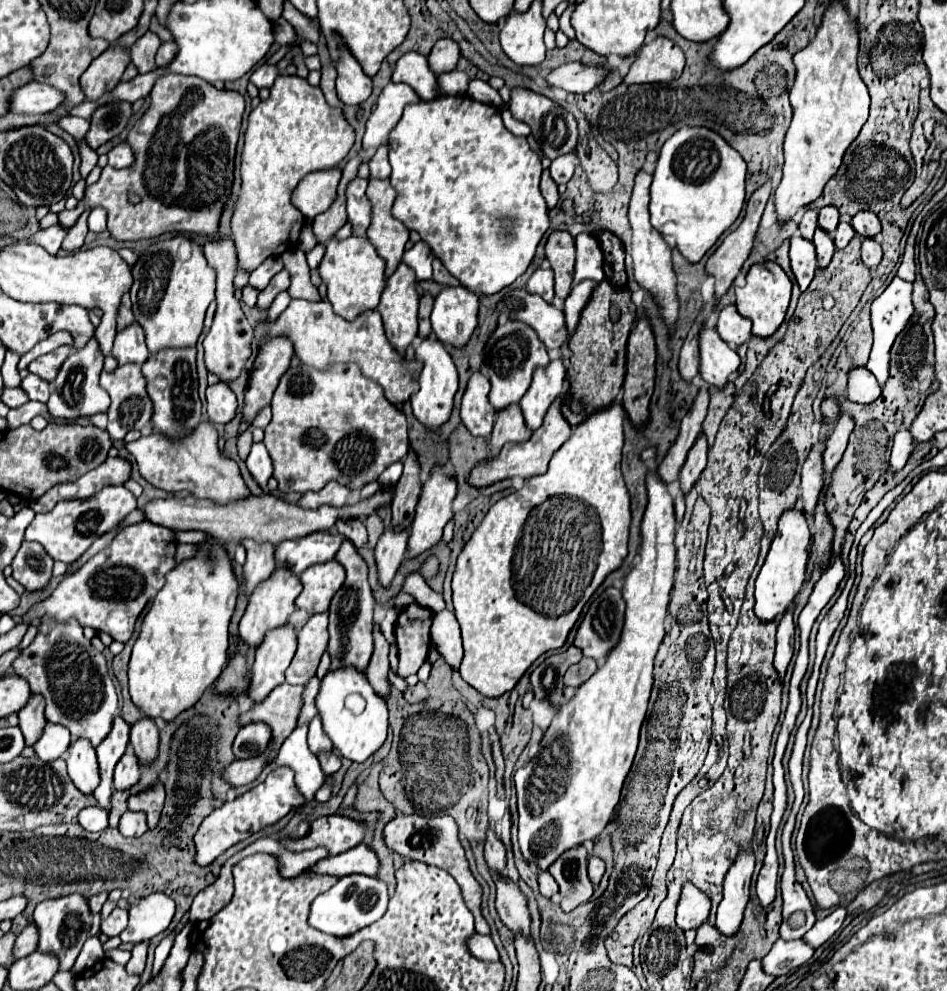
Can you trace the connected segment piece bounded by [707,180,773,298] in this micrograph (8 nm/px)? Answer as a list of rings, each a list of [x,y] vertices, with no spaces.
[[[767,180],[763,186],[759,186],[749,204],[747,204],[747,212],[743,222],[737,226],[737,230],[733,230],[729,236],[725,236],[725,240],[721,242],[721,246],[717,248],[717,252],[709,258],[707,262],[707,272],[715,278],[715,296],[721,298],[729,286],[733,284],[735,276],[739,274],[743,262],[747,260],[751,248],[753,248],[753,238],[755,232],[759,228],[759,220],[763,216],[763,208],[771,196],[771,182]]]

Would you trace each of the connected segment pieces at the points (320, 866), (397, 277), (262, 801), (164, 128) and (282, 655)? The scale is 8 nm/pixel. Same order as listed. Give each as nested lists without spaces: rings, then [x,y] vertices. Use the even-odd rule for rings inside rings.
[[[359,844],[343,854],[329,856],[325,860],[319,860],[315,866],[311,866],[309,874],[329,874],[335,878],[351,876],[351,874],[365,874],[375,876],[379,868],[379,860],[375,852],[371,852],[365,844]]]
[[[401,262],[387,278],[387,288],[377,306],[385,324],[387,340],[401,354],[405,354],[405,348],[417,338],[417,306],[419,294],[415,272]]]
[[[287,766],[275,768],[263,782],[257,782],[251,790],[247,790],[241,798],[235,798],[233,802],[225,802],[221,808],[213,810],[199,826],[195,834],[195,856],[193,860],[199,866],[209,866],[219,854],[223,854],[233,844],[247,838],[247,834],[259,832],[265,826],[271,826],[279,822],[283,816],[287,816],[291,810],[299,812],[305,804],[305,798],[295,786],[295,774]]]
[[[163,74],[153,90],[151,104],[145,114],[131,128],[127,142],[135,150],[135,166],[127,170],[115,170],[105,166],[99,182],[87,186],[85,198],[79,202],[75,210],[63,210],[59,214],[59,224],[71,228],[85,206],[95,208],[103,206],[109,214],[107,230],[115,240],[143,240],[155,238],[167,232],[217,234],[219,216],[223,210],[223,202],[231,194],[233,184],[233,158],[235,146],[239,138],[241,118],[243,118],[243,96],[231,90],[217,90],[215,86],[203,82],[197,76],[181,76],[181,74]],[[129,192],[137,192],[141,196],[139,204],[131,204],[127,200]]]
[[[291,622],[265,634],[263,642],[257,648],[253,664],[253,678],[249,688],[249,696],[253,702],[261,702],[275,686],[285,682],[285,670],[291,664],[295,650],[297,632]]]

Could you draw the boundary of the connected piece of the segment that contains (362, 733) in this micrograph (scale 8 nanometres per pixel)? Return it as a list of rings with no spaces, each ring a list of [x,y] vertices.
[[[351,666],[329,672],[321,680],[317,710],[323,718],[323,730],[331,738],[333,748],[353,762],[365,762],[387,738],[387,704],[375,694],[365,674]]]

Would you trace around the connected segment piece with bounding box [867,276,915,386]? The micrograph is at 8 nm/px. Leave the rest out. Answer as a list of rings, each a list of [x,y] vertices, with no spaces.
[[[895,276],[891,280],[891,284],[885,288],[885,292],[879,298],[875,298],[871,304],[871,322],[873,322],[875,342],[873,342],[873,350],[871,350],[867,368],[881,386],[885,386],[885,382],[889,378],[889,350],[891,350],[897,334],[909,324],[909,318],[913,316],[913,310],[915,310],[913,302],[911,302],[911,292],[913,292],[913,284]]]

